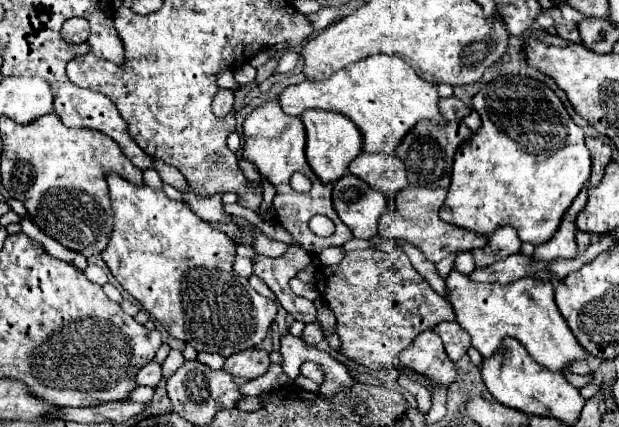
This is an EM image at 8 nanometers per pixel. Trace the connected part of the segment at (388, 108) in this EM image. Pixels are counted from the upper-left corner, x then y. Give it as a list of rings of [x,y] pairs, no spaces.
[[[374,54],[334,72],[326,80],[304,80],[300,84],[286,86],[278,100],[282,110],[290,116],[300,116],[310,108],[340,112],[360,128],[366,140],[364,152],[394,154],[396,144],[412,124],[422,118],[436,122],[444,120],[438,110],[438,98],[436,84],[422,80],[404,60],[388,54]]]

